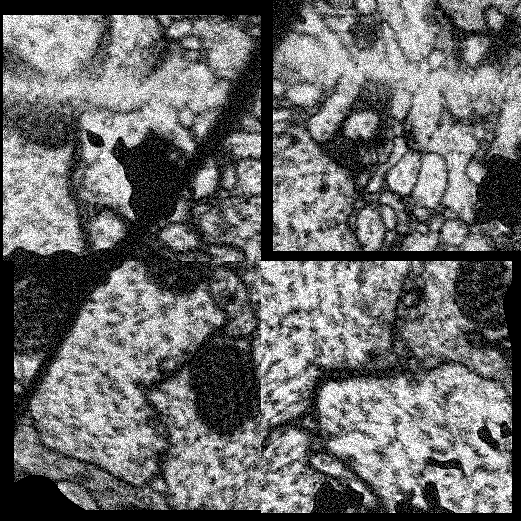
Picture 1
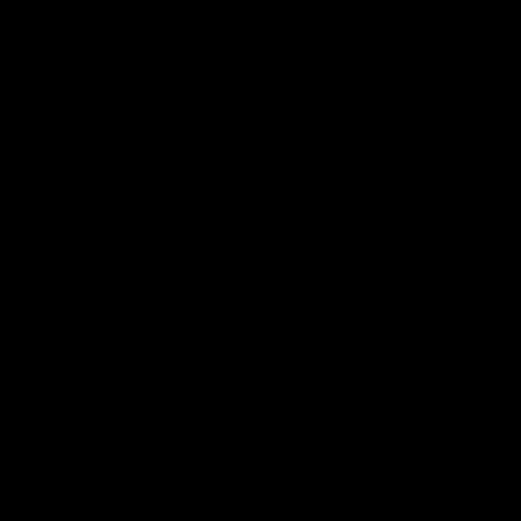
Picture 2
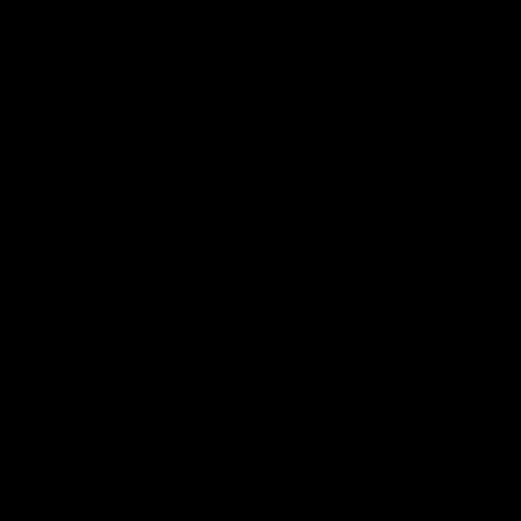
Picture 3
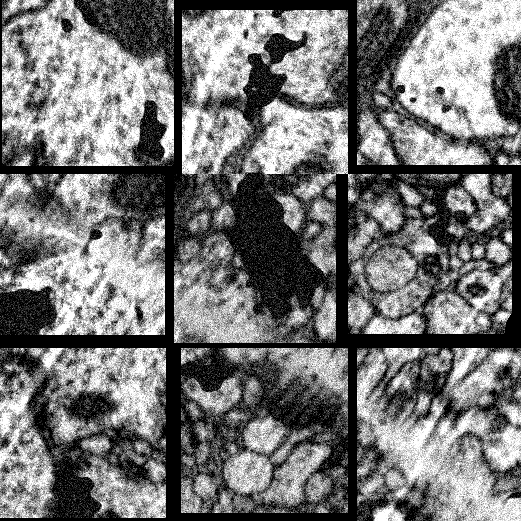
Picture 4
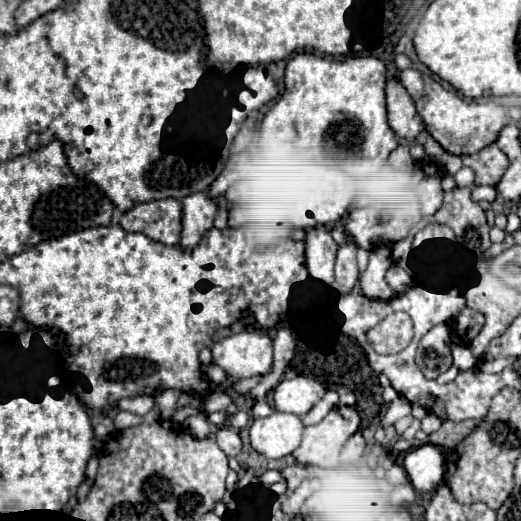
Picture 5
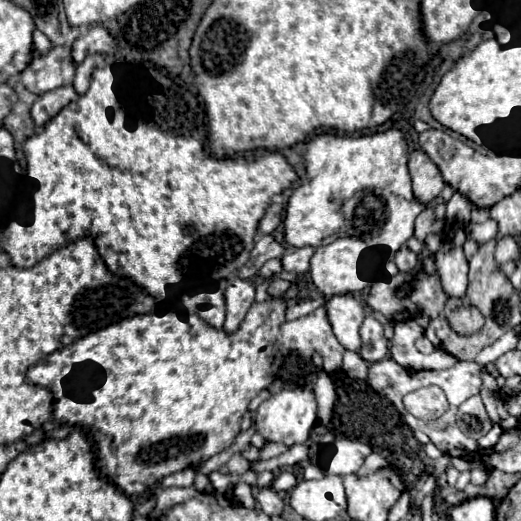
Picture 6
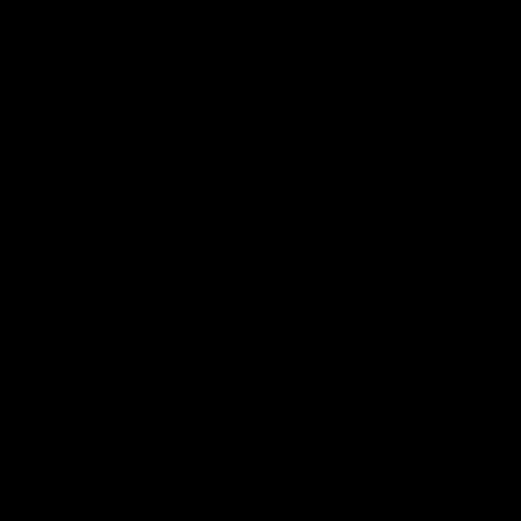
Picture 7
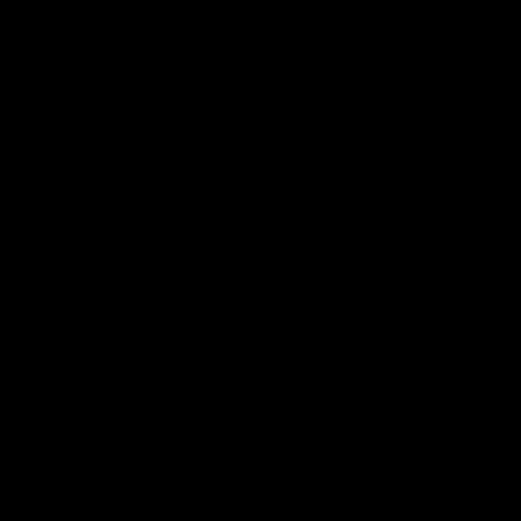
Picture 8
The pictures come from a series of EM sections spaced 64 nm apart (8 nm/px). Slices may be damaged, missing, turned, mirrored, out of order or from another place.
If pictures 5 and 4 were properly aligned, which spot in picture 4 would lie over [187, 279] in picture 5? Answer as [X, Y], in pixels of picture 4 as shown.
[149, 301]

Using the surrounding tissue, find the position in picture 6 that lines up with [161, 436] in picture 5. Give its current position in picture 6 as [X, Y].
[206, 507]

